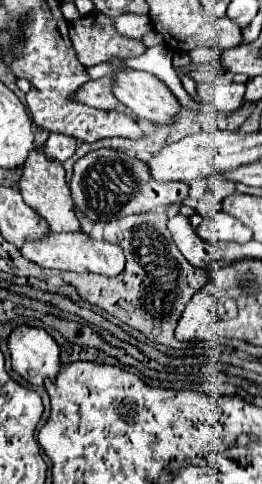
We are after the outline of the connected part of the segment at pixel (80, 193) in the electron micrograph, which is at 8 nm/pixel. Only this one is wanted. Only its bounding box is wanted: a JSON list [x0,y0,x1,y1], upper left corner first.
[70,148,190,222]

